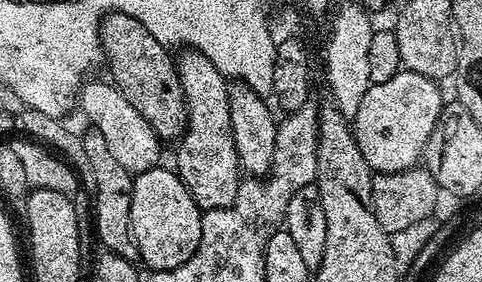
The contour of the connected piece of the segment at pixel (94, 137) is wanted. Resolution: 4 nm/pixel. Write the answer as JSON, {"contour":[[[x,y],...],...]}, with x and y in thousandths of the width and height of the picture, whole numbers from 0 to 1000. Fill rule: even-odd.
{"contour":[[[193,454],[170,479],[176,511],[176,557],[193,606],[197,660],[193,667],[193,819],[205,840],[216,890],[253,915],[280,922],[288,915],[288,887],[280,872],[280,840],[272,833],[272,649],[276,624],[259,596],[251,596],[226,511],[218,511],[218,482]]]}

